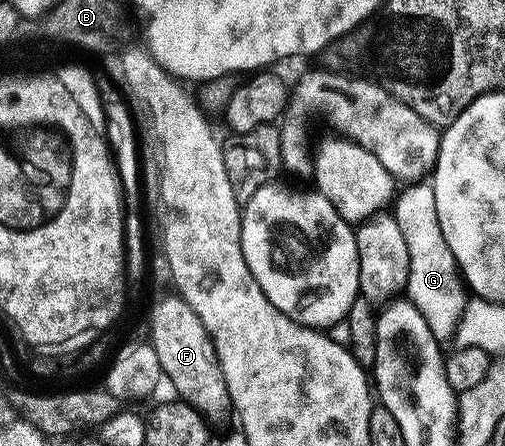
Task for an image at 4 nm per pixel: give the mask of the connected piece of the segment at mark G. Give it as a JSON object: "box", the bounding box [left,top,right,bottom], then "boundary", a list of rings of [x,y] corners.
{"box":[394,183,470,343],"boundary":[[[416,183],[409,184],[409,189],[401,197],[399,194],[394,201],[394,216],[398,227],[402,227],[402,239],[406,239],[408,252],[406,293],[412,305],[418,307],[418,311],[426,319],[437,341],[444,343],[453,336],[470,297],[454,255],[446,239],[442,239],[442,227],[438,223],[438,207],[434,203],[432,186],[428,183],[422,186],[414,184]]]}

